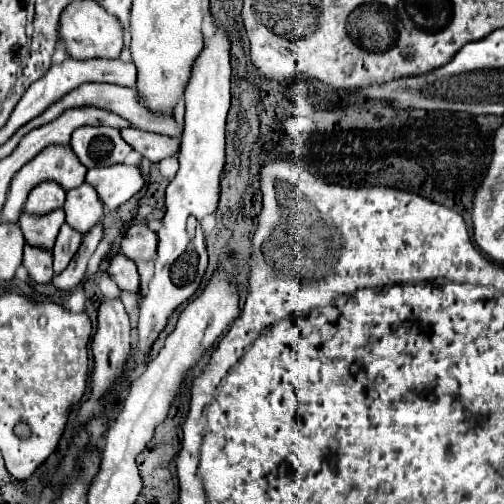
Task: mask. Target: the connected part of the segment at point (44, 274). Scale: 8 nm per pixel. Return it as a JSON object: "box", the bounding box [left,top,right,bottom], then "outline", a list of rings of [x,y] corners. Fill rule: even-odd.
{"box":[24,247,54,283],"outline":[[[24,247],[24,267],[28,269],[28,275],[36,283],[50,283],[54,277],[52,271],[52,253],[38,249],[38,247]]]}

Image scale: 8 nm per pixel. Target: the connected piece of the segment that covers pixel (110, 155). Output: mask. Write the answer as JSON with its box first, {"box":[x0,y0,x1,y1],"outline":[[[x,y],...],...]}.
{"box":[72,127,132,169],"outline":[[[80,127],[72,133],[72,151],[76,153],[76,157],[84,167],[94,169],[124,163],[132,147],[126,145],[118,129]]]}

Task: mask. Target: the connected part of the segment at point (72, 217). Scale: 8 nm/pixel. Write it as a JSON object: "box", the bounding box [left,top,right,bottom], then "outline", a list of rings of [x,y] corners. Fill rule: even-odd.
{"box":[64,183,104,235],"outline":[[[82,183],[78,189],[68,191],[64,213],[66,223],[82,235],[86,235],[94,225],[98,225],[104,219],[104,207],[94,187],[90,187],[88,183]]]}

